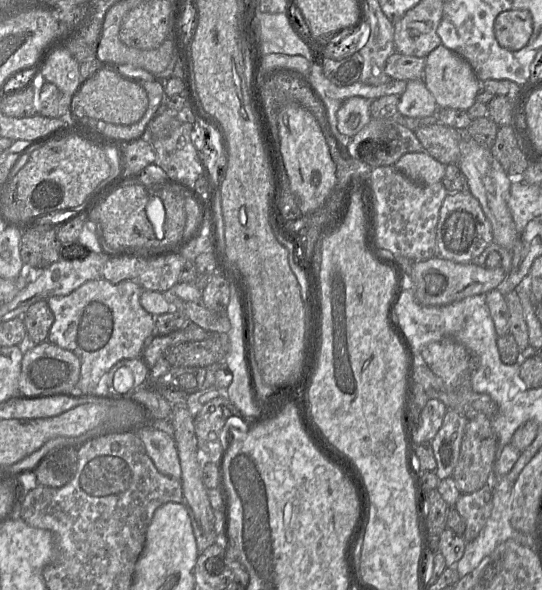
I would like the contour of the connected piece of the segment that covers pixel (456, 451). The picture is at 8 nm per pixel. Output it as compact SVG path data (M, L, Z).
M455 410L446 412L442 426L430 441L439 480L452 477L457 465L468 419Z

